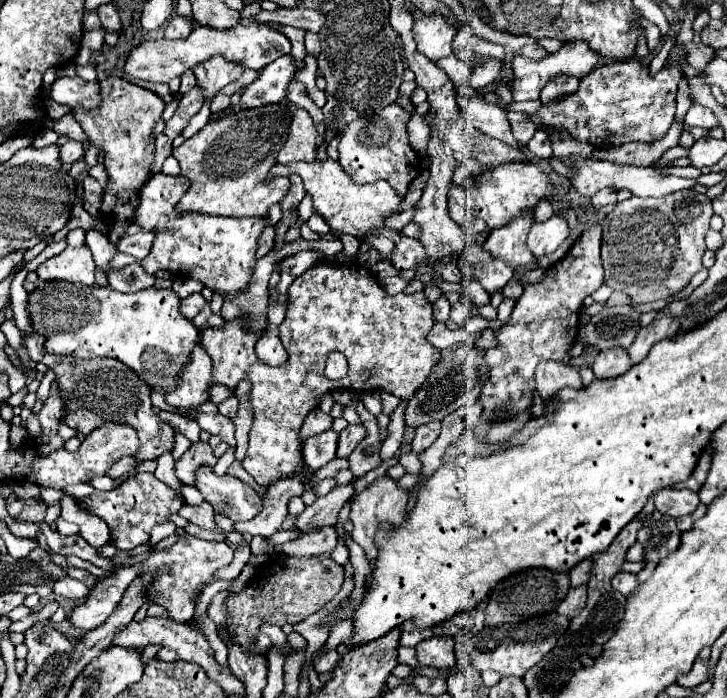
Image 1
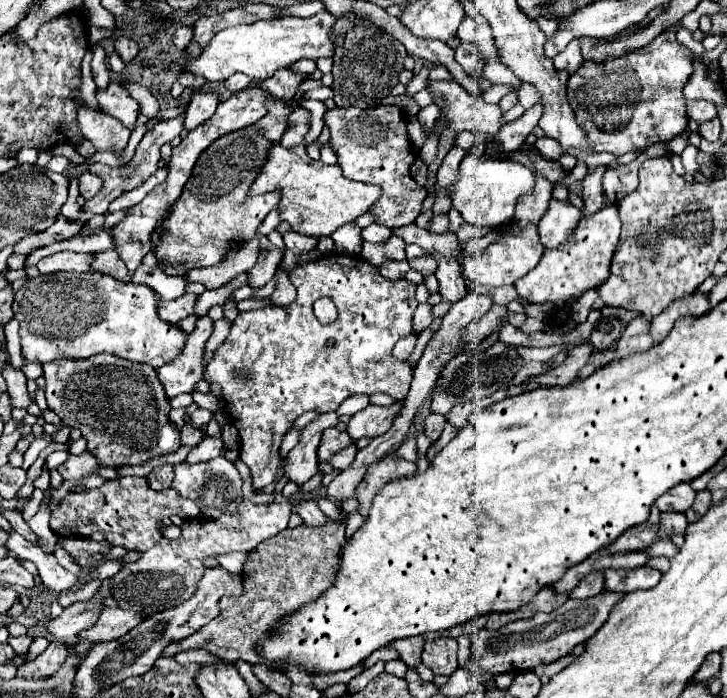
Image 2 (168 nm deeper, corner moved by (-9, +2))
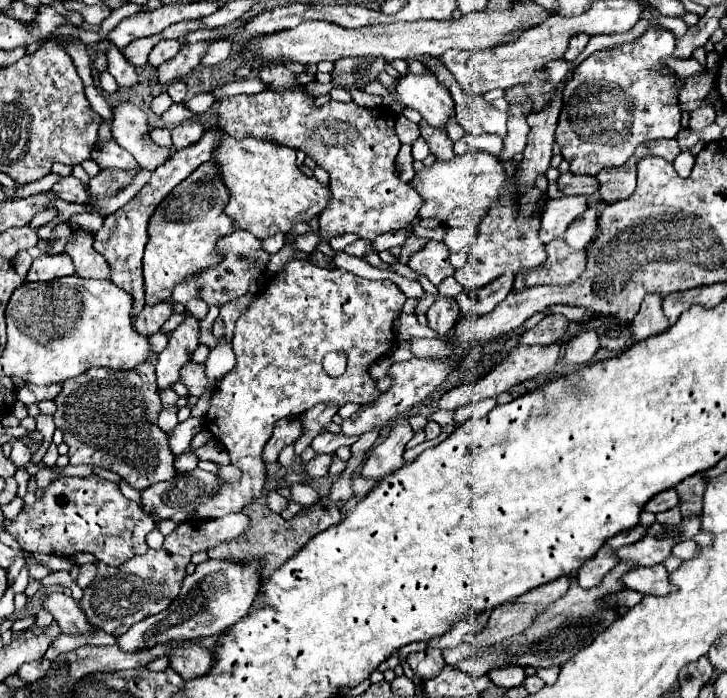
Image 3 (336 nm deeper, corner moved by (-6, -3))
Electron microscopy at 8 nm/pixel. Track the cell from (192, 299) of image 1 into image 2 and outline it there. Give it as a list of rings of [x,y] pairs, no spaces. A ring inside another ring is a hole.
[[[184,293],[182,297],[178,297],[178,299],[174,299],[174,301],[162,301],[162,309],[160,309],[158,313],[162,313],[162,319],[164,319],[164,321],[178,323],[178,321],[182,321],[184,317],[188,317],[188,315],[194,313],[196,301],[198,301],[198,295],[194,295],[194,293]]]

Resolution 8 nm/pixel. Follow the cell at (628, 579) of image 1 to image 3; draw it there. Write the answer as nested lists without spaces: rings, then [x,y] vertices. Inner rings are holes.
[[[663,564],[653,568],[637,568],[625,574],[625,584],[645,594],[669,594],[669,572]]]

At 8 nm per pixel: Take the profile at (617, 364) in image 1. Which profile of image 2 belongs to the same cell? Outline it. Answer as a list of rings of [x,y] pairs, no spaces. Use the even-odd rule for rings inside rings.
[[[634,319],[628,323],[626,331],[622,333],[620,341],[616,343],[616,359],[646,351],[654,345],[654,341],[650,341],[648,335],[648,321],[646,319]]]

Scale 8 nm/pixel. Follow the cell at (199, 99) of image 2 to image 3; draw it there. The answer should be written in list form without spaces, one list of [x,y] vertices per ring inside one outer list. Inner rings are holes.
[[[191,120],[187,126],[173,128],[173,132],[171,132],[173,148],[183,150],[187,146],[193,146],[195,142],[199,142],[201,136],[203,136],[203,124],[199,124],[197,120]]]

